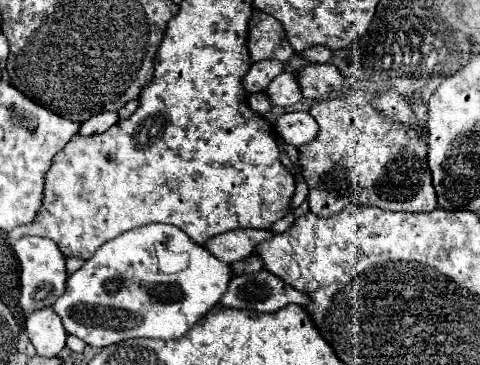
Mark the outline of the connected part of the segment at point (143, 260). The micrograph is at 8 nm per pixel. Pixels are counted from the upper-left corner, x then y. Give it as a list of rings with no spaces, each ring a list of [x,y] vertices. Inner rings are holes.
[[[150,223],[104,243],[68,277],[66,291],[54,303],[54,309],[68,333],[100,349],[132,337],[182,339],[218,305],[232,277],[228,263],[212,257],[206,247],[196,245],[182,229],[168,223]],[[160,243],[172,251],[190,253],[190,265],[174,275],[162,273],[156,261],[156,245]]]

